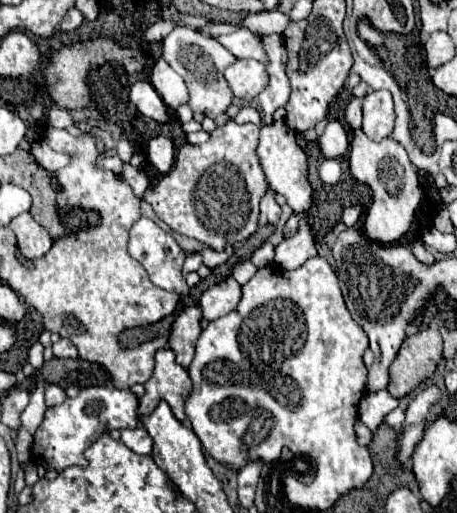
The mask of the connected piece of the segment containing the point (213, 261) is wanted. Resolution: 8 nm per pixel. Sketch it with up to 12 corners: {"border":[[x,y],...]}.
{"border":[[211,247],[201,251],[203,265],[209,269],[219,267],[231,257],[231,247],[213,251]]}

